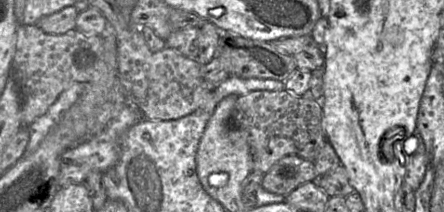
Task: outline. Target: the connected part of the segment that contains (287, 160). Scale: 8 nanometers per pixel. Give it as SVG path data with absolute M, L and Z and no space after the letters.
M287 155L263 174L261 186L269 192L286 196L300 185L316 180L317 173L313 161Z

